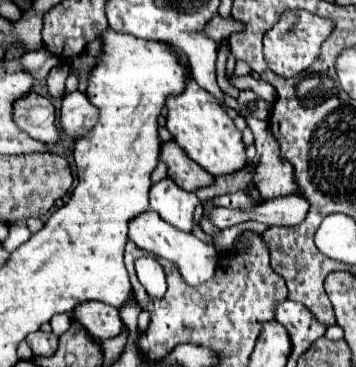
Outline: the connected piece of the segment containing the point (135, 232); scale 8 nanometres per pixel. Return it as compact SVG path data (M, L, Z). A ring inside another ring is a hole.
M147 210L129 222L129 238L139 248L155 254L157 258L165 258L165 260L173 262L177 266L183 282L187 282L189 286L195 286L195 282L207 282L207 280L211 280L211 276L215 276L217 260L219 260L215 246L201 242L193 234L175 230L171 224L163 222L163 218L159 218L159 214L155 214L153 210Z

